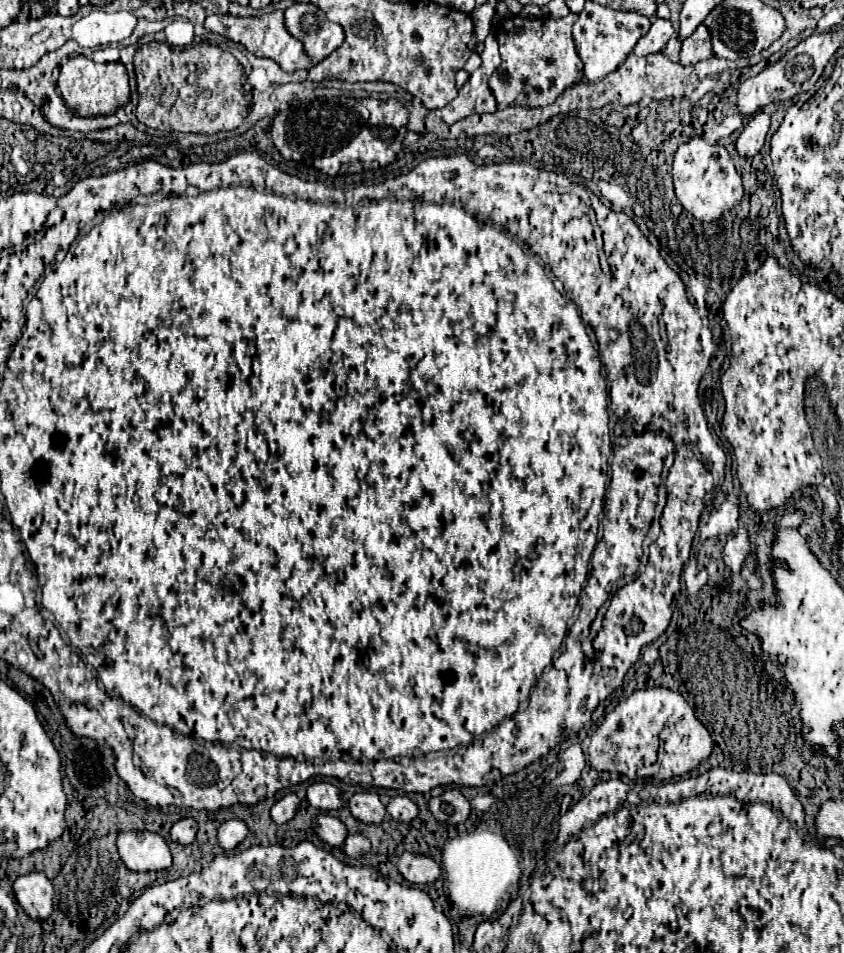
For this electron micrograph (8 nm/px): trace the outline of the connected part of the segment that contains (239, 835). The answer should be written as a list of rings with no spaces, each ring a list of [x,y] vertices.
[[[240,819],[226,821],[218,827],[218,845],[226,851],[232,851],[240,841],[244,841],[246,835],[248,835],[248,827],[244,821]]]

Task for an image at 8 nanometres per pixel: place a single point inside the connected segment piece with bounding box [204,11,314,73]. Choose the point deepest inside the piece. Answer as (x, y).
(266, 36)

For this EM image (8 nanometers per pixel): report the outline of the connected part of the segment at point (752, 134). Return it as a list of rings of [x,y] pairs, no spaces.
[[[766,111],[752,115],[750,121],[746,123],[746,127],[742,129],[738,141],[736,141],[738,155],[754,157],[762,149],[768,129],[770,129],[770,115]]]

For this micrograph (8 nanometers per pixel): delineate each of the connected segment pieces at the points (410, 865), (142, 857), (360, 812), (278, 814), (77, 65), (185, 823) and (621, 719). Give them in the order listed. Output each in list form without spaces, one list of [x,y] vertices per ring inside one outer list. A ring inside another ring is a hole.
[[[402,853],[396,863],[400,875],[414,885],[426,885],[434,883],[440,877],[440,865],[428,857],[428,855],[414,855],[414,853]]]
[[[150,831],[118,833],[118,853],[130,871],[162,871],[172,865],[168,843]]]
[[[362,791],[362,793],[354,793],[348,801],[350,813],[354,819],[362,821],[362,823],[382,823],[386,809],[380,803],[376,793],[370,791]]]
[[[286,793],[282,799],[278,799],[272,809],[270,809],[270,817],[274,823],[286,823],[296,815],[296,809],[300,805],[300,799],[296,793]]]
[[[78,55],[68,59],[60,67],[58,87],[66,105],[80,117],[94,117],[94,115],[112,115],[118,107],[124,107],[130,101],[128,89],[128,73],[120,61],[116,63],[94,63],[92,59]]]
[[[186,817],[186,819],[180,819],[180,821],[176,821],[172,825],[170,839],[174,843],[180,843],[180,845],[190,845],[194,841],[194,837],[196,837],[196,831],[198,831],[198,823],[194,819]]]
[[[666,687],[634,691],[610,715],[606,715],[604,725],[600,725],[590,737],[590,765],[596,771],[610,771],[638,779],[638,771],[642,767],[656,763],[660,741],[664,743],[664,759],[658,771],[660,781],[690,773],[710,757],[714,747],[712,735],[696,719],[694,709],[678,691]]]

